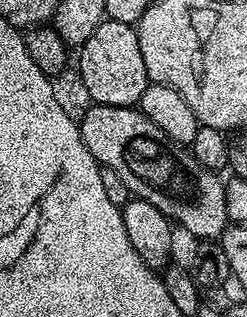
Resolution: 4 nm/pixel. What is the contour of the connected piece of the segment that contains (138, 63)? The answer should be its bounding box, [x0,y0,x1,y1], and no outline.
[78,18,150,108]

